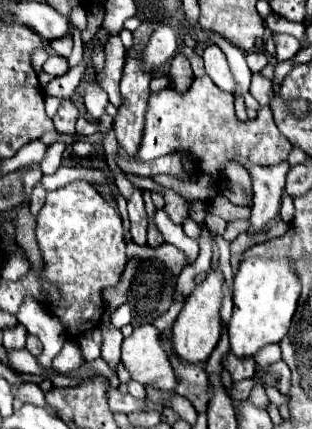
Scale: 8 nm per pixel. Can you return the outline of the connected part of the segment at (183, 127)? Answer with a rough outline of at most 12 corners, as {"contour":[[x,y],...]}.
{"contour":[[209,76],[149,96],[137,158],[187,152],[213,184],[229,160],[285,162],[271,108],[236,116]]}

